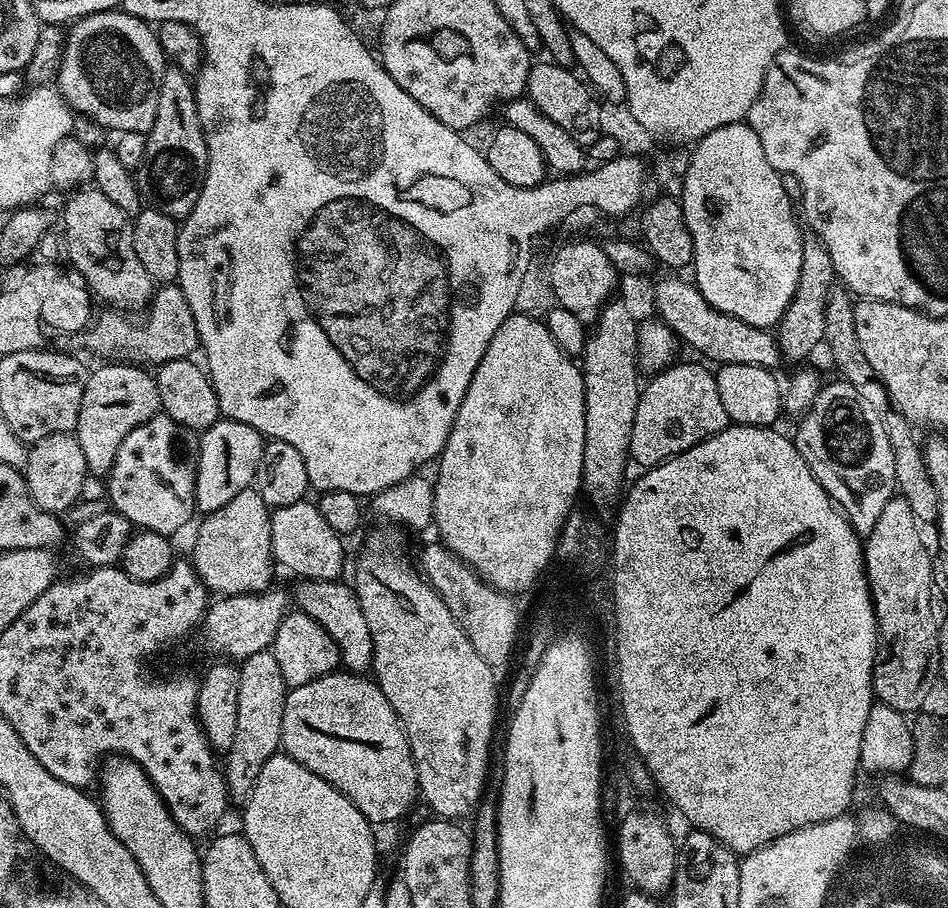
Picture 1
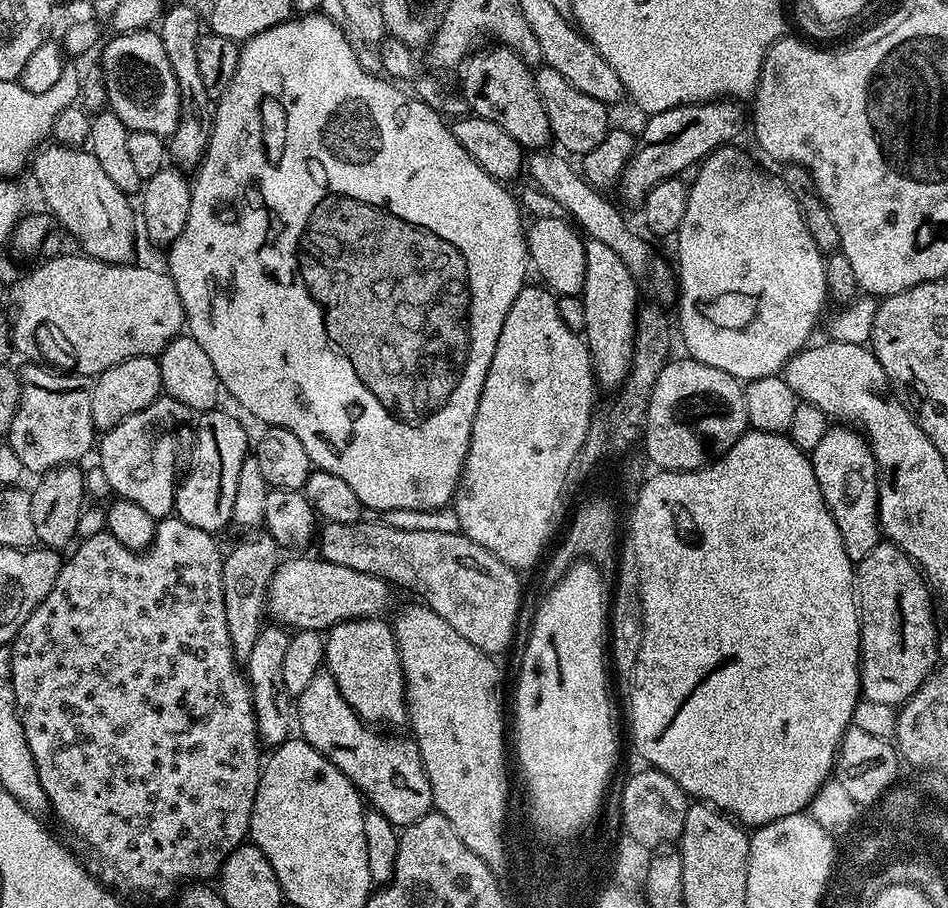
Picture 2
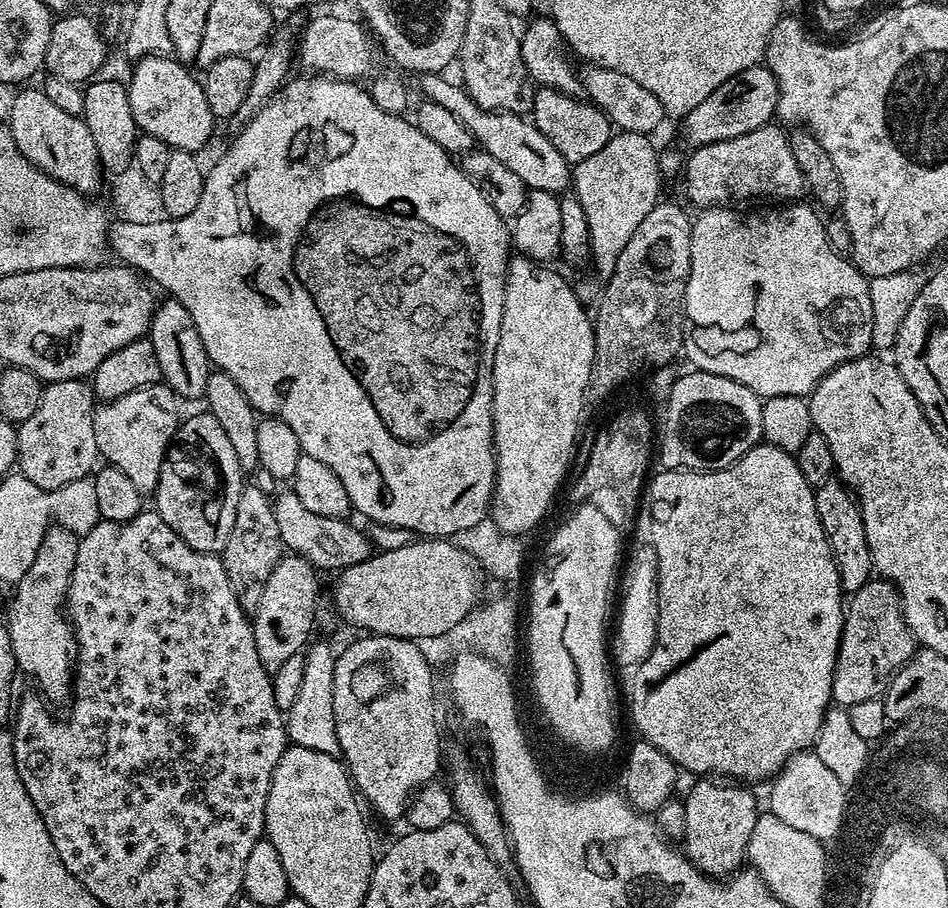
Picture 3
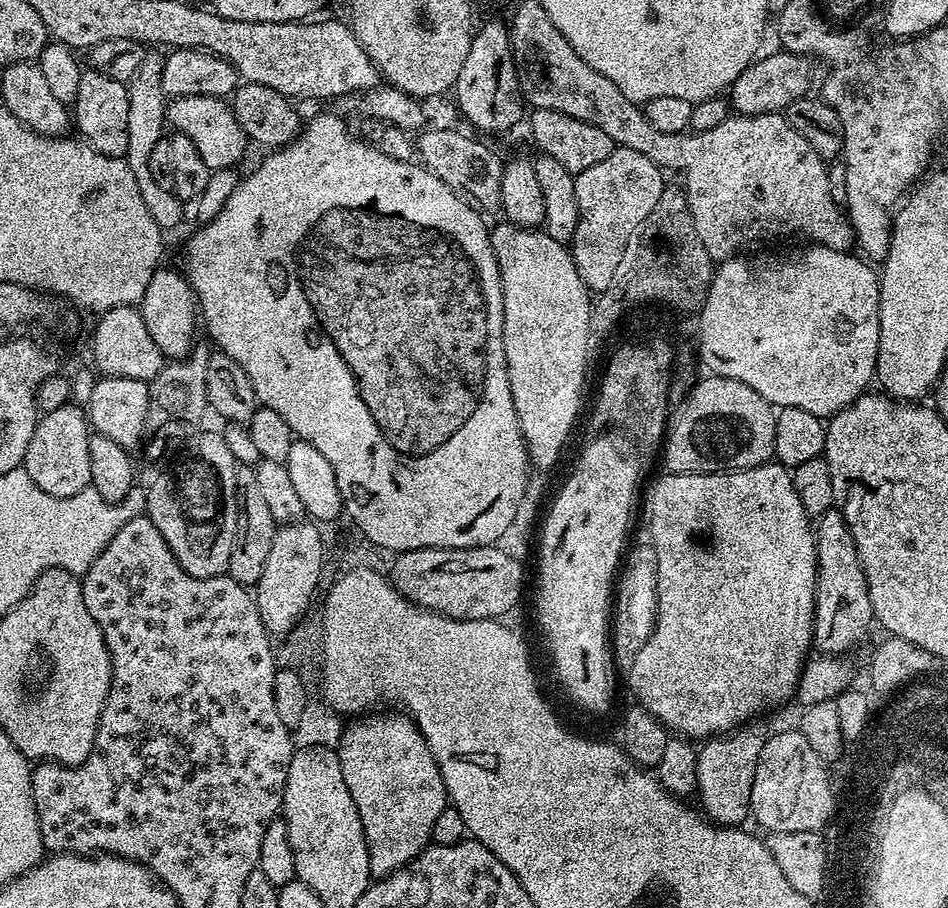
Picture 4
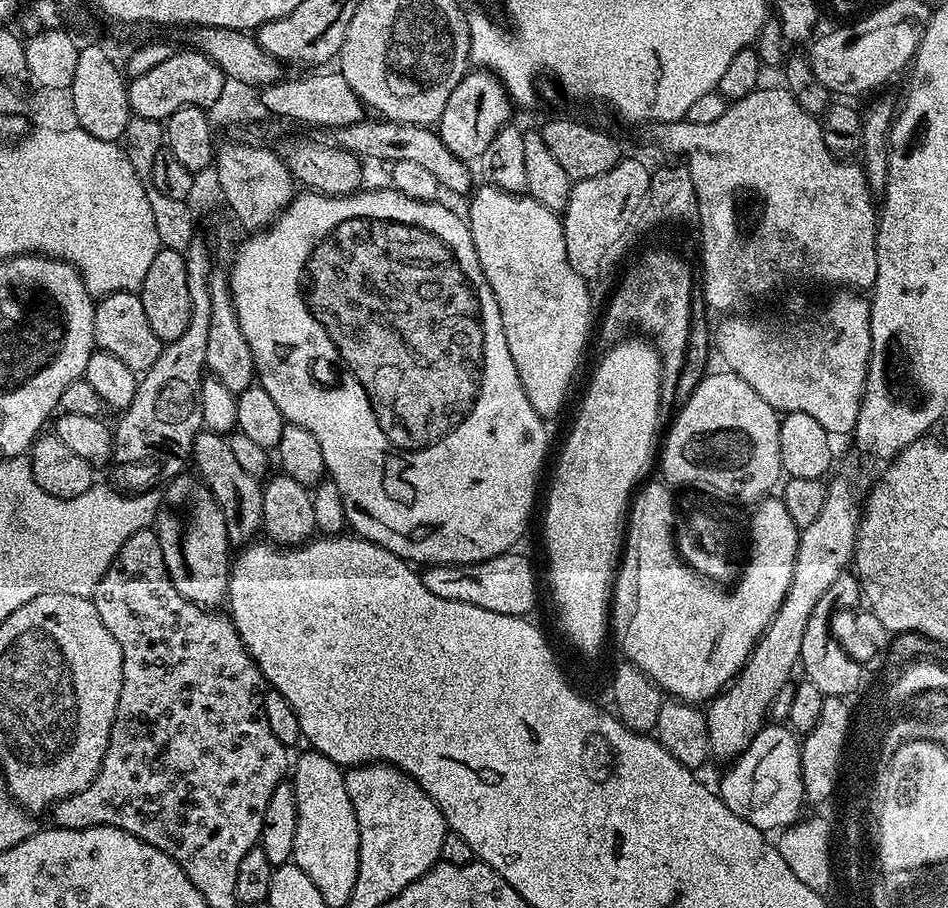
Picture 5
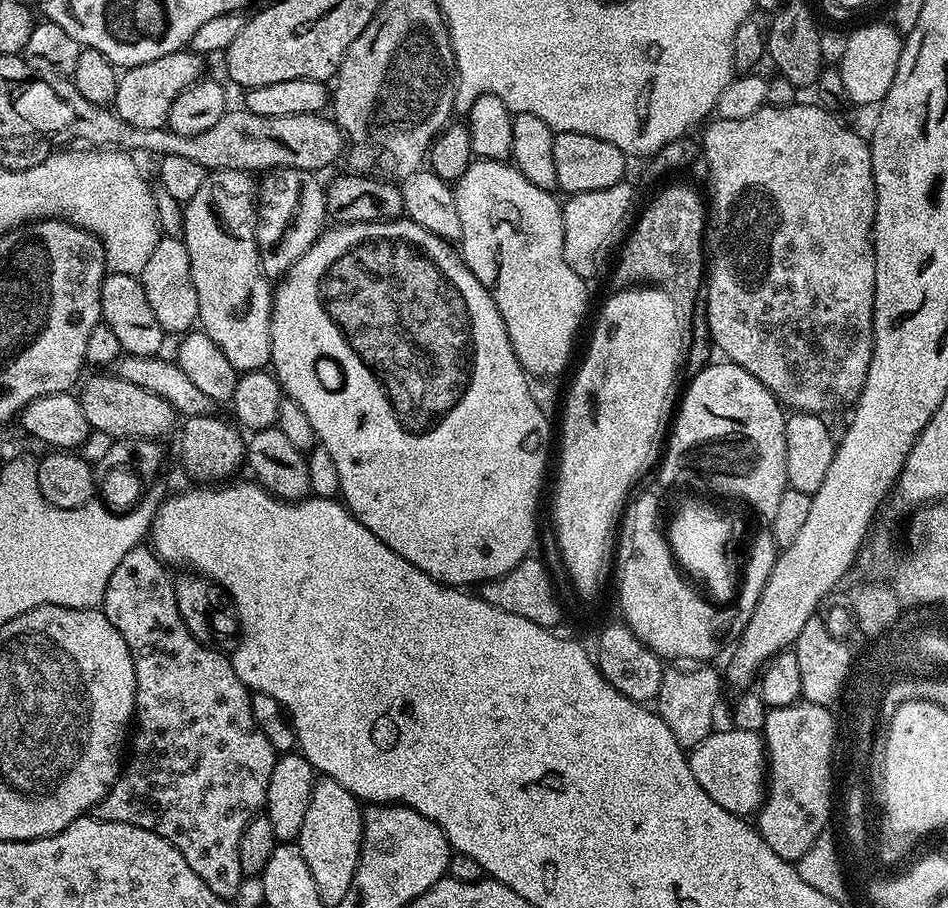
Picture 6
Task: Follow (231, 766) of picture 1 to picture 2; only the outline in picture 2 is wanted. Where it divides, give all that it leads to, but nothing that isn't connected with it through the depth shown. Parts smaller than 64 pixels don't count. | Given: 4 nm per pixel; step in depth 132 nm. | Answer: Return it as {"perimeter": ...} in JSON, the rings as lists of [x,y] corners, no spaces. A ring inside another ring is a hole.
{"perimeter":[[[280,626],[261,627],[258,634],[258,642],[254,642],[254,650],[250,650],[250,658],[246,662],[246,675],[248,684],[252,688],[252,705],[256,715],[256,733],[260,735],[261,745],[275,746],[289,739],[291,730],[294,728],[294,700],[288,695],[286,682],[282,682],[282,666],[286,659],[286,648],[290,639],[289,633]]]}

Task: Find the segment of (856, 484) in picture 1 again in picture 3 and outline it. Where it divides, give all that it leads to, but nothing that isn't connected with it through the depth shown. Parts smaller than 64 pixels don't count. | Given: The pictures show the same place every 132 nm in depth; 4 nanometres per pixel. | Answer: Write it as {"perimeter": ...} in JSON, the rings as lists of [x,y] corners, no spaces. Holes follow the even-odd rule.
{"perimeter":[[[836,478],[827,480],[821,488],[815,489],[815,493],[818,518],[830,542],[834,562],[838,566],[841,589],[848,594],[862,590],[862,586],[866,586],[866,582],[873,579],[874,569],[870,558],[870,546],[866,542],[866,526],[862,522],[860,505],[857,504],[856,497]]]}

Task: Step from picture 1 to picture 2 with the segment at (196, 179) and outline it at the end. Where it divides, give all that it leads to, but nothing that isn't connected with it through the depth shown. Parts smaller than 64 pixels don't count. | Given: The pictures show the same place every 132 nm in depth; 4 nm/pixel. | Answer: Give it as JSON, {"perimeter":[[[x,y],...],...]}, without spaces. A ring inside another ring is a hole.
{"perimeter":[[[176,4],[171,8],[172,5],[163,13],[159,21],[161,24],[158,24],[162,47],[170,58],[170,66],[174,70],[174,78],[178,78],[180,91],[180,121],[167,141],[167,146],[171,163],[181,170],[189,170],[188,168],[195,169],[199,165],[204,151],[208,149],[212,137],[214,104],[206,94],[206,86],[198,70],[198,46],[202,35],[200,16],[188,4]]]}

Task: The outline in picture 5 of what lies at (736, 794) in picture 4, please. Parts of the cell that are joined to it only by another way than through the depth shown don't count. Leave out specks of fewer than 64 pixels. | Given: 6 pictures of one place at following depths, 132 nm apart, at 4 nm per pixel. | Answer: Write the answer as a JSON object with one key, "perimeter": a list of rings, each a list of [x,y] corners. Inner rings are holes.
{"perimeter":[[[834,476],[828,484],[822,514],[818,514],[818,519],[801,531],[794,578],[786,590],[782,606],[776,611],[768,629],[761,634],[759,642],[752,647],[743,670],[719,696],[713,696],[707,705],[710,753],[715,759],[717,756],[720,760],[732,762],[764,728],[769,719],[772,700],[777,697],[778,690],[793,679],[792,671],[797,671],[802,654],[802,634],[806,634],[806,622],[810,622],[810,614],[814,614],[818,598],[830,590],[831,584],[838,577],[845,575],[847,568],[844,567],[853,563],[856,532],[860,529],[862,492],[856,489],[854,481],[847,480],[844,476]]]}

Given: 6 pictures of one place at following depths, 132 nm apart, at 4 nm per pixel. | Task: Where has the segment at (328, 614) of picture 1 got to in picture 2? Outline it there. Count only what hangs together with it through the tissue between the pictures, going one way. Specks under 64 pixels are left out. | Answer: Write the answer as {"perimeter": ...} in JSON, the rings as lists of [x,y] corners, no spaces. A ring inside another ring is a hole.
{"perimeter":[[[380,618],[347,620],[335,624],[327,633],[324,646],[326,670],[334,678],[342,698],[369,726],[404,724],[408,720],[408,701],[404,695],[404,671],[396,645],[396,634]]]}

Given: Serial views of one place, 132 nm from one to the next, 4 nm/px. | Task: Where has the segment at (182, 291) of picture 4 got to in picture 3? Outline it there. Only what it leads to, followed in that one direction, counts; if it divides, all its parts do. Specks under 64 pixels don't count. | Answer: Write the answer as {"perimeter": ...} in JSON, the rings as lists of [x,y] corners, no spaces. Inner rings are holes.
{"perimeter":[[[164,298],[156,305],[156,313],[152,315],[150,339],[154,346],[154,355],[158,358],[160,375],[181,401],[197,400],[203,397],[214,365],[208,359],[206,346],[202,346],[202,338],[198,338],[198,326],[194,326],[194,318],[190,318],[190,310],[182,306],[182,302]]]}

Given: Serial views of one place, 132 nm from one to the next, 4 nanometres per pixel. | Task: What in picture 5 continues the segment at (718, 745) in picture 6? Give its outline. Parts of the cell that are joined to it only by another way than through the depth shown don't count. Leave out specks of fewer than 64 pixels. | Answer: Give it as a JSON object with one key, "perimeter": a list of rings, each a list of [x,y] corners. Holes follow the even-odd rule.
{"perimeter":[[[775,722],[766,724],[723,774],[718,795],[724,805],[763,832],[776,832],[795,823],[801,817],[800,808],[806,798],[800,746],[801,741],[791,727]]]}

